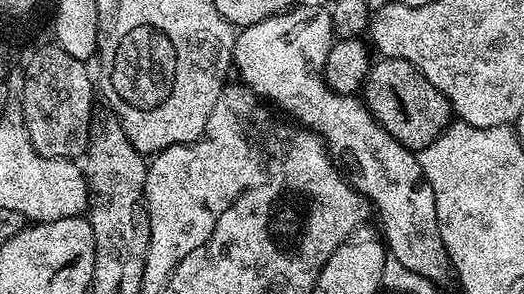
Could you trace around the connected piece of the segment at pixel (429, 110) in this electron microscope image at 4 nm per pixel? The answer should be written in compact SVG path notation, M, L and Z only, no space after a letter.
M382 57L375 60L371 64L365 83L362 84L360 97L365 101L370 114L377 119L378 125L384 127L384 131L388 131L392 139L396 139L404 148L411 151L420 151L428 147L428 143L435 141L452 121L450 100L440 91L436 91L436 87L432 87L432 83L424 79L424 75L416 66L404 59Z

